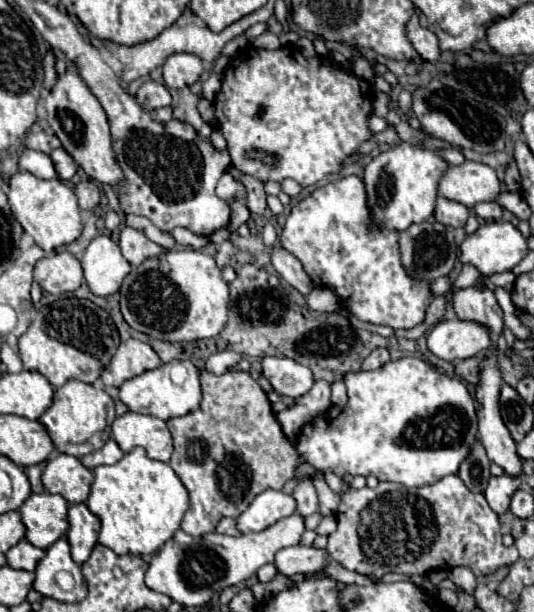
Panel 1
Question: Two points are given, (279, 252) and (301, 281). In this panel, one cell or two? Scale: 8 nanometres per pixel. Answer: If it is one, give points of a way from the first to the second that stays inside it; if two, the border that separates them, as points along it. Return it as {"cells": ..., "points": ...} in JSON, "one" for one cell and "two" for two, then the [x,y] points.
{"cells":"one","points":[[283,267]]}

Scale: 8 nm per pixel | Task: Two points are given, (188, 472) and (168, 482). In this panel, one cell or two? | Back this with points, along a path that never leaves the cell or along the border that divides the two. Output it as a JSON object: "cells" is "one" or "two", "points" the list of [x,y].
{"cells":"two","points":[[169,462],[170,467],[174,469],[189,493],[189,509],[182,519],[181,528]]}

